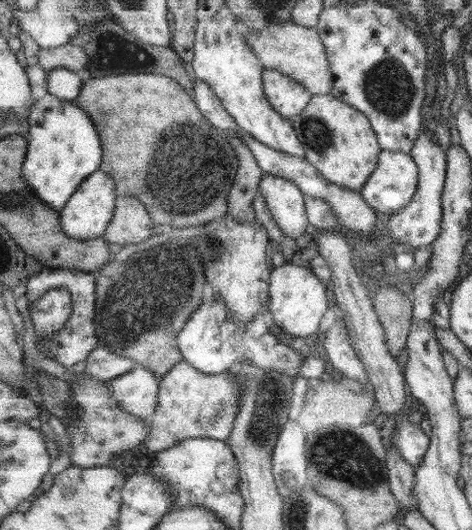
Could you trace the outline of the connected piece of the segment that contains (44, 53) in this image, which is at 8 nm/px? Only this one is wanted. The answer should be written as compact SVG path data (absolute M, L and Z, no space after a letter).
M74 42L59 48L40 48L38 51L39 67L48 74L56 68L68 68L76 73L86 75L89 66L87 51Z

